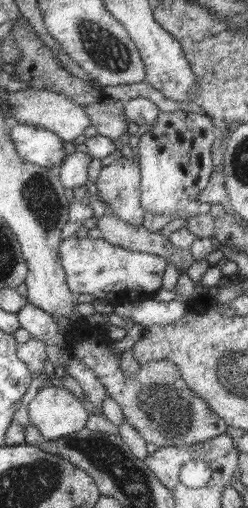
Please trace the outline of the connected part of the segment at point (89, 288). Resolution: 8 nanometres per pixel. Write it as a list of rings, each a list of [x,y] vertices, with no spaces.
[[[75,235],[60,242],[59,257],[64,273],[67,273],[68,285],[76,296],[88,293],[98,299],[116,303],[152,296],[158,289],[162,289],[162,276],[168,263],[159,255],[116,247],[103,238],[79,239]]]

